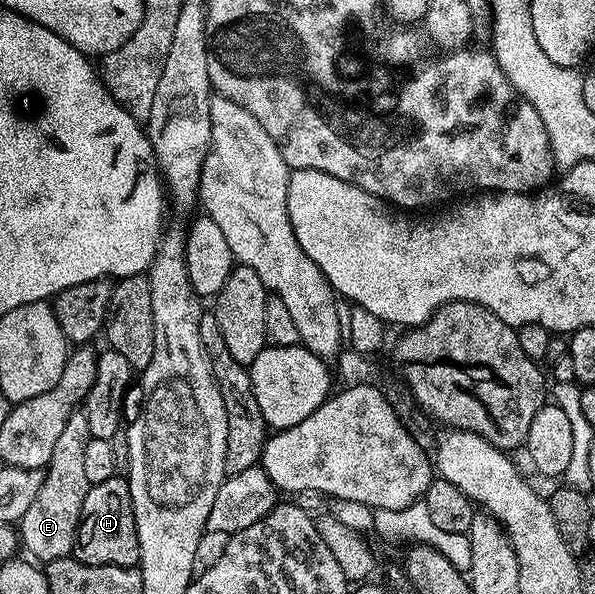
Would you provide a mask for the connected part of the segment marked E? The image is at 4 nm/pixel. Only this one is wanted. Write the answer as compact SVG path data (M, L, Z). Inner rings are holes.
M82 411L72 413L57 438L57 447L53 447L53 455L44 472L37 497L33 503L29 503L29 511L25 511L23 518L17 522L22 548L27 548L36 562L46 563L72 556L81 519L81 503L85 503L89 488L85 479L84 456L85 443L89 443L91 438L87 414Z

